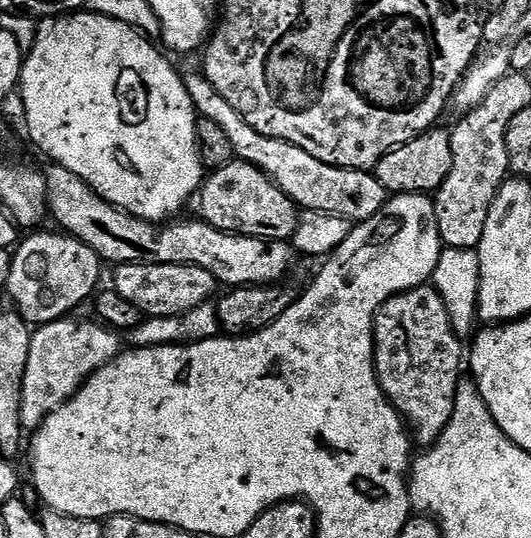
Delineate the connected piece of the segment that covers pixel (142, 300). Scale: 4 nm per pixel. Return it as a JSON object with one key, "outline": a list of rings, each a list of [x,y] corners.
{"outline":[[[128,263],[117,266],[113,271],[115,272],[114,281],[112,281],[114,290],[122,298],[128,299],[128,303],[140,307],[140,311],[147,318],[182,317],[188,311],[192,311],[192,307],[207,304],[215,296],[214,288],[219,288],[220,285],[216,278],[208,275],[208,271],[204,271],[204,267],[176,263],[160,263],[159,265]]]}

